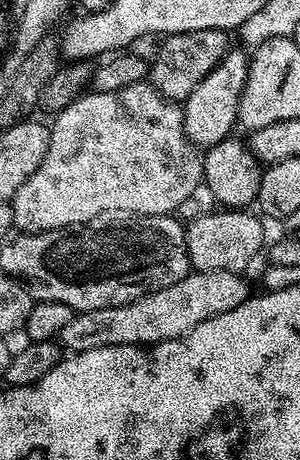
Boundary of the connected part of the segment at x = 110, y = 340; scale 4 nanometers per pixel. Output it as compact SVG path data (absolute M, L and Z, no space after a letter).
M189 271L178 283L162 287L162 291L147 293L137 301L118 307L102 307L94 311L76 313L66 327L62 327L58 341L69 354L94 351L98 347L118 347L119 345L138 345L147 347L170 339L184 337L198 323L214 319L226 311L234 311L243 301L248 300L247 276L230 271Z

